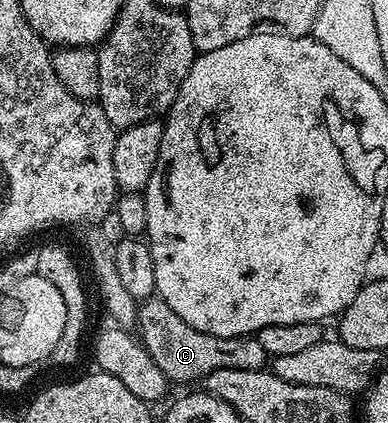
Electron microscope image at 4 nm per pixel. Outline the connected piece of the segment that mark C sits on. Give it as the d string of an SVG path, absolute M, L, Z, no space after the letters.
M152 295L140 304L139 314L135 320L138 340L142 341L145 351L153 359L156 370L162 373L168 382L195 381L202 382L213 371L222 368L237 368L241 371L262 369L268 364L269 358L265 347L261 347L258 336L218 337L205 331L197 331L169 307L157 295Z

